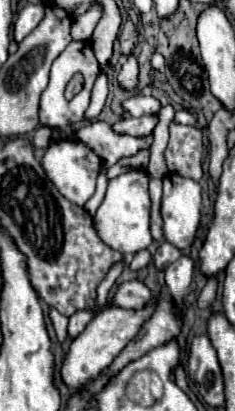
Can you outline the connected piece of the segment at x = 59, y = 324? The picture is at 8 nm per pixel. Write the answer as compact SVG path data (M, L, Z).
M50 309L50 321L52 321L52 325L54 325L54 331L56 331L56 335L58 335L58 341L60 343L64 343L66 341L66 327L68 327L68 317L66 315L62 315L62 313L58 313L58 311L54 311L54 309Z

